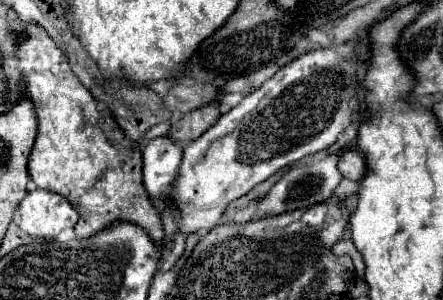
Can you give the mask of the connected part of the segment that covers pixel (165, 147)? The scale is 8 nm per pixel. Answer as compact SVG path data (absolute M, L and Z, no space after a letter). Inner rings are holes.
M158 137L144 147L144 187L150 195L164 195L176 181L182 161L182 145Z

